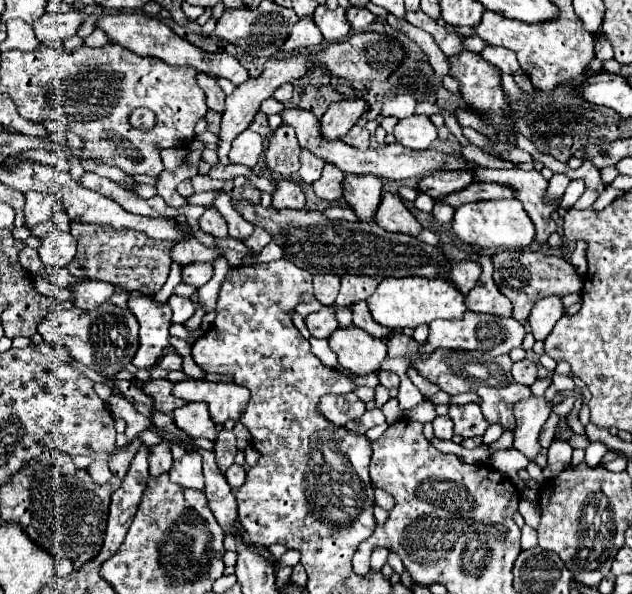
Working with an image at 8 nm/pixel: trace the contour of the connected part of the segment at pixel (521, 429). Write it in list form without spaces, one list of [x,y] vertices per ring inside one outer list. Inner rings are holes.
[[[532,395],[526,401],[520,401],[518,405],[514,405],[514,417],[516,417],[514,447],[518,451],[522,451],[526,457],[530,457],[530,463],[528,463],[526,471],[538,483],[544,481],[544,475],[542,475],[542,467],[538,467],[534,463],[534,457],[542,449],[538,445],[538,435],[540,435],[540,429],[546,423],[550,413],[552,413],[550,403],[544,397],[534,397]]]

